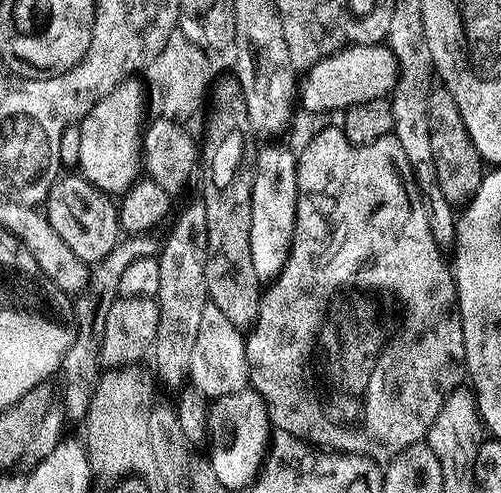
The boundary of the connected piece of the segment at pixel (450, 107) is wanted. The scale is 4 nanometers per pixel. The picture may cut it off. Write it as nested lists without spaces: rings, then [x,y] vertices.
[[[438,85],[429,93],[426,104],[426,124],[428,125],[428,141],[432,147],[432,161],[436,165],[436,181],[440,185],[440,193],[452,205],[462,205],[469,201],[482,183],[484,164],[480,153],[468,137],[464,123],[460,121],[460,113],[445,87]]]

